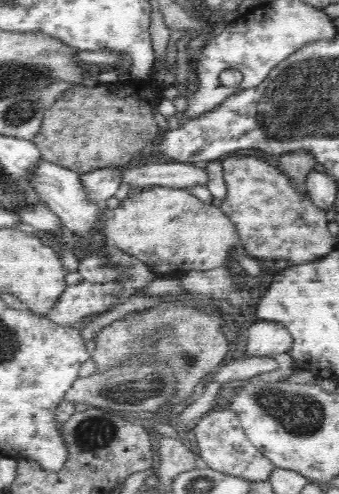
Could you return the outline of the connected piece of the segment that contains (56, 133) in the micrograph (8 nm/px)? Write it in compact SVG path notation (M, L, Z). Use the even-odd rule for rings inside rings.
M150 77L145 81L132 79L129 84L77 84L57 97L43 116L39 134L31 140L39 147L41 159L78 174L109 166L125 166L161 136L153 110L162 100L159 93L164 88Z

